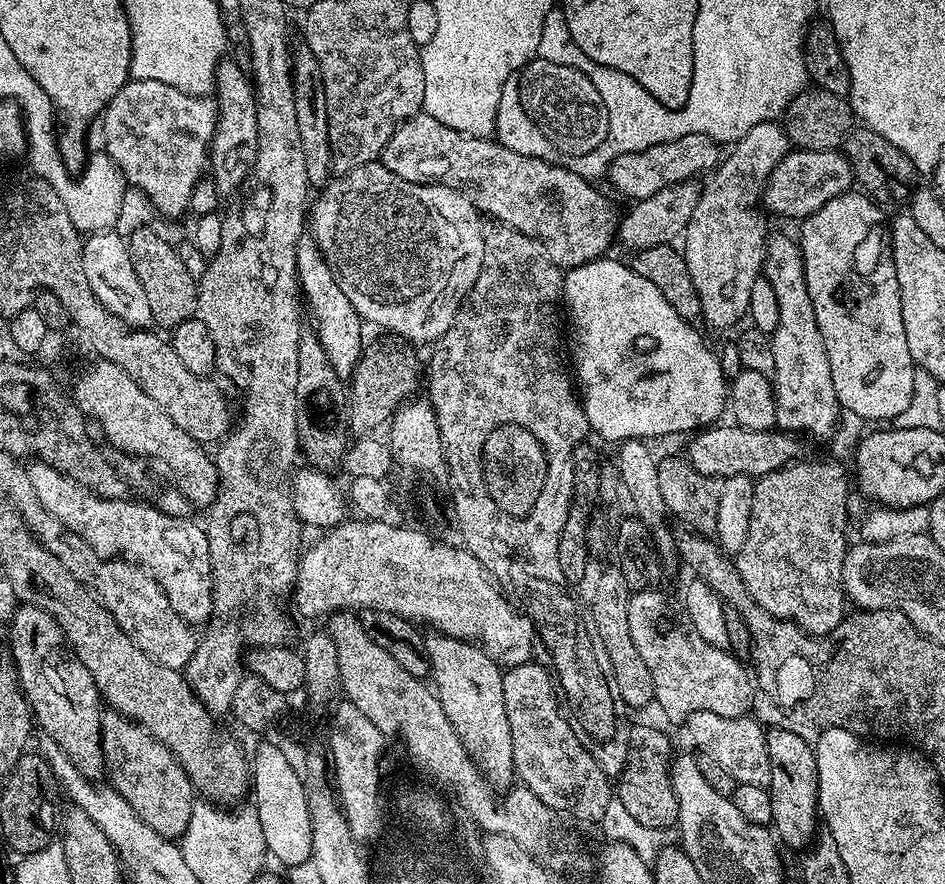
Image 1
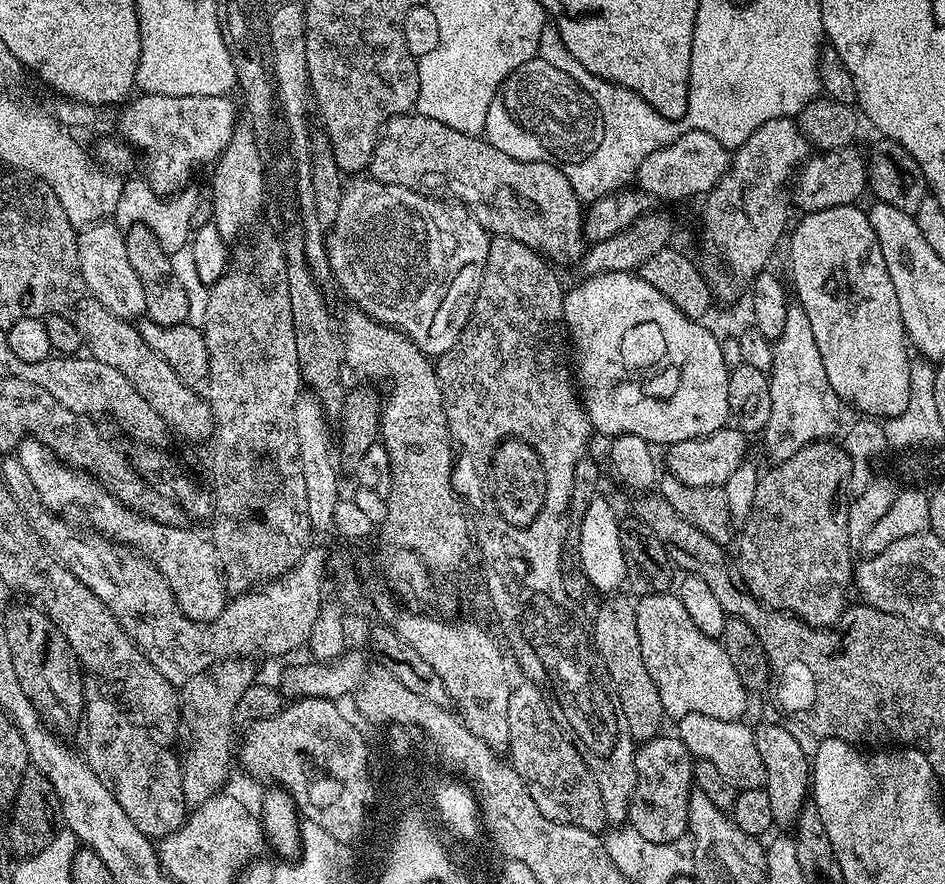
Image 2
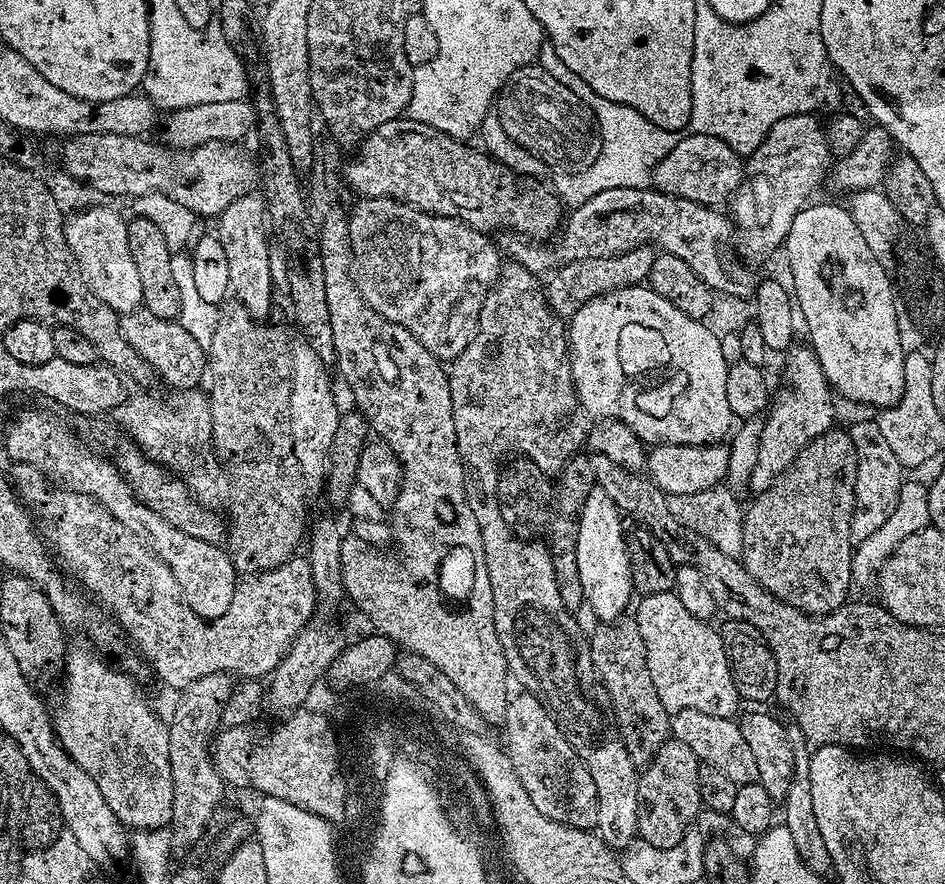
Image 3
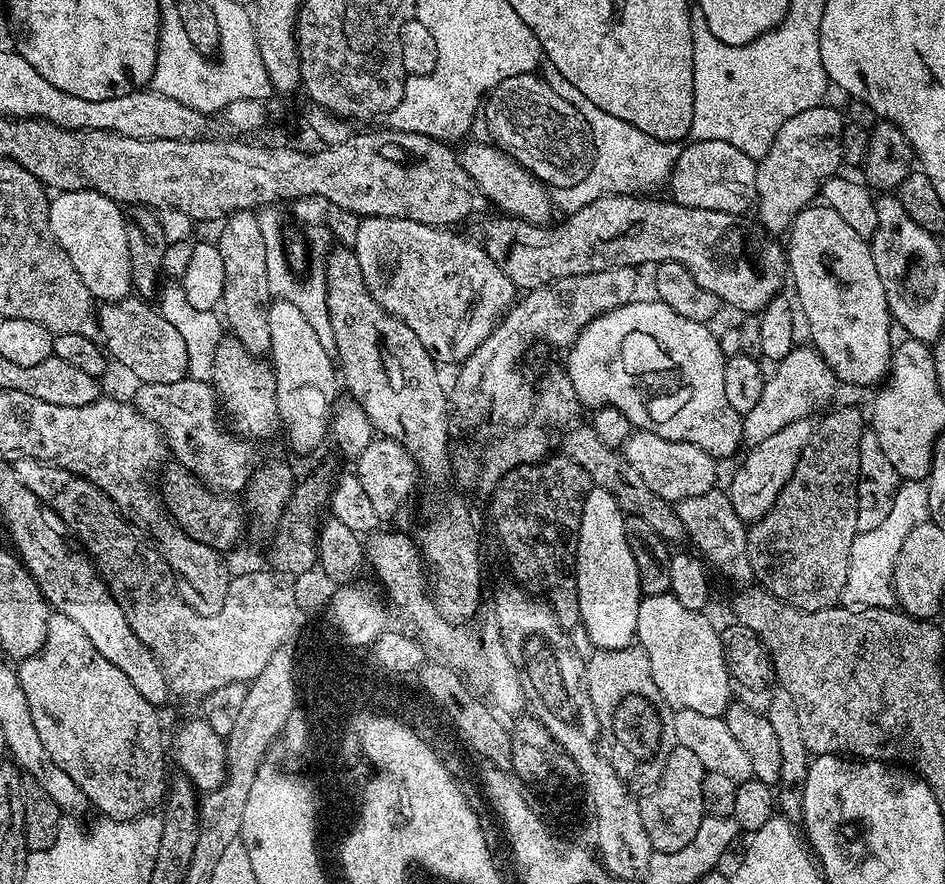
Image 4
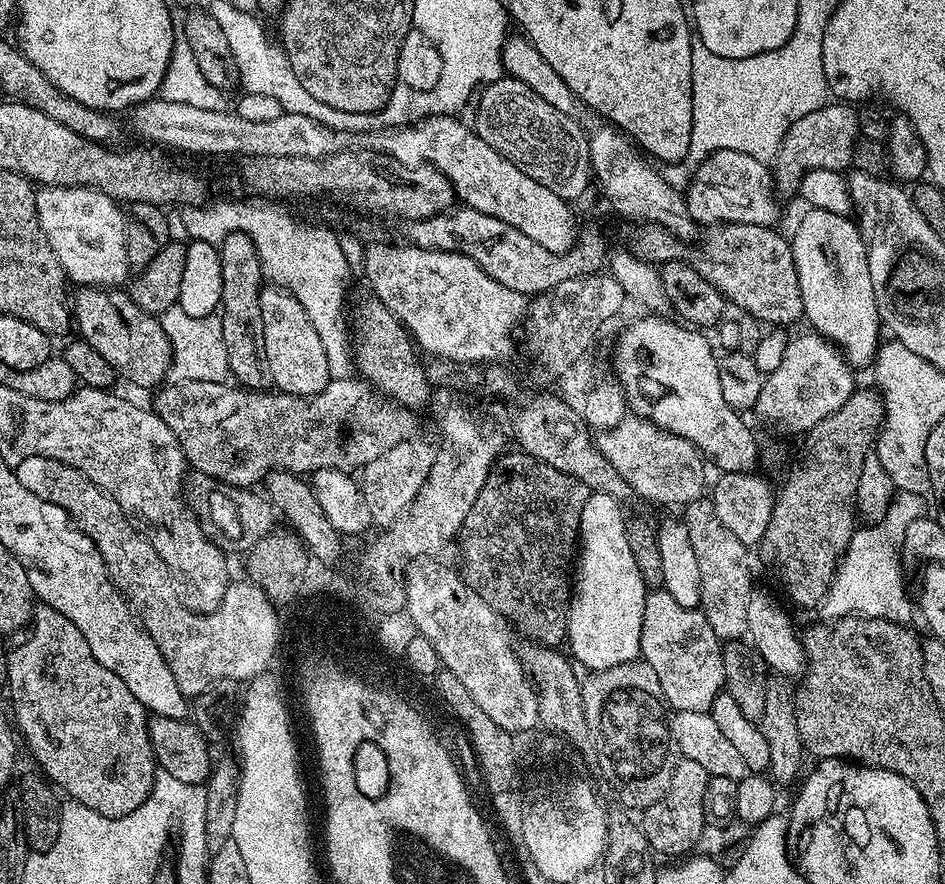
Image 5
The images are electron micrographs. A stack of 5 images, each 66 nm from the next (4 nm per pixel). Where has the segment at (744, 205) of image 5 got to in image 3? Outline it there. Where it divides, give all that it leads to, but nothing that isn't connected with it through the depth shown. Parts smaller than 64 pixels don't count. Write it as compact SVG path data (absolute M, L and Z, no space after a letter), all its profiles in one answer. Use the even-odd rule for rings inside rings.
M697 132L684 135L675 141L673 149L655 166L651 183L656 191L668 196L690 198L690 202L720 206L723 200L725 203L739 190L744 180L745 161L718 138Z

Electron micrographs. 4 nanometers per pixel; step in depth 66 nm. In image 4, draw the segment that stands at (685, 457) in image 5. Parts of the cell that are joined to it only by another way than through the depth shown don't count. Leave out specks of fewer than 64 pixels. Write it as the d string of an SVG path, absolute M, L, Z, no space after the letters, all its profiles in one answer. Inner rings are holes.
M633 431L628 441L622 446L622 454L634 466L638 478L654 490L663 500L675 502L682 498L694 498L694 494L706 494L717 487L716 464L717 457L706 454L693 444L686 442L670 442L666 438L658 438L658 434Z

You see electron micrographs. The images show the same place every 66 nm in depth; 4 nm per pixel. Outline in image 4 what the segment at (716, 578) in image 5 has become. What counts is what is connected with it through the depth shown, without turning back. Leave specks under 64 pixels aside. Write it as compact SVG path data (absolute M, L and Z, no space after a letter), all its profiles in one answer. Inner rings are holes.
M715 487L706 494L694 494L694 498L677 500L674 507L687 539L696 543L695 551L713 569L716 567L728 580L737 580L740 586L747 585L753 579L748 553L748 528L745 521L738 518L727 491Z

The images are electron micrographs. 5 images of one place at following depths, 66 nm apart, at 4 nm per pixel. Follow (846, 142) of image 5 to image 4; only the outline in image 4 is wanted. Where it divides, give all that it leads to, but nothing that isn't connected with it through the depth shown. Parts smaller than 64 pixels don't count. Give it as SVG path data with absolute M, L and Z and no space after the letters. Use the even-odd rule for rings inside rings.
M828 107L802 110L802 114L782 122L782 130L774 134L770 150L756 165L754 212L760 215L759 227L769 234L787 233L797 214L817 199L821 185L841 171L846 116L841 109L839 112Z

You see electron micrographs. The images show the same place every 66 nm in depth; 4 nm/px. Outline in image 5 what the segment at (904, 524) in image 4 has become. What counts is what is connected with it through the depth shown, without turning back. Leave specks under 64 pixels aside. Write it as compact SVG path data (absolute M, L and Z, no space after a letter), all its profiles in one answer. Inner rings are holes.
M897 491L884 520L875 526L857 527L856 531L852 533L848 548L844 552L844 559L836 568L836 577L832 580L831 586L828 587L827 594L824 595L822 611L828 615L825 617L866 616L870 620L911 621L912 612L914 616L914 600L912 596L908 597L908 592L904 589L904 576L900 573L900 560L896 554L896 548L898 552L897 542L903 541L906 526L910 526L910 522L918 522L918 518L926 515L924 502L926 502L924 496L919 496L913 492Z

